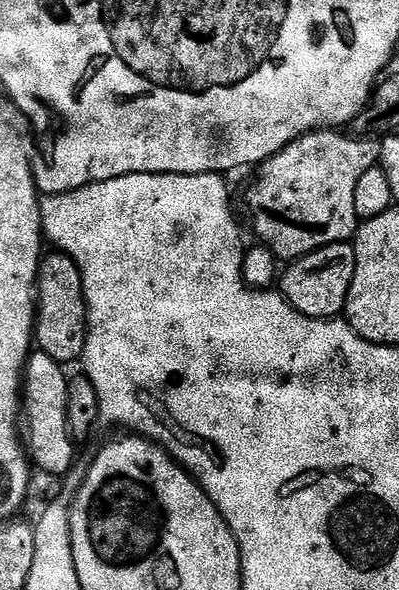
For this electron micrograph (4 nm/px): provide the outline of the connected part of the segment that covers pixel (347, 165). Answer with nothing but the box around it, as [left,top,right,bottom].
[244,128,380,264]

